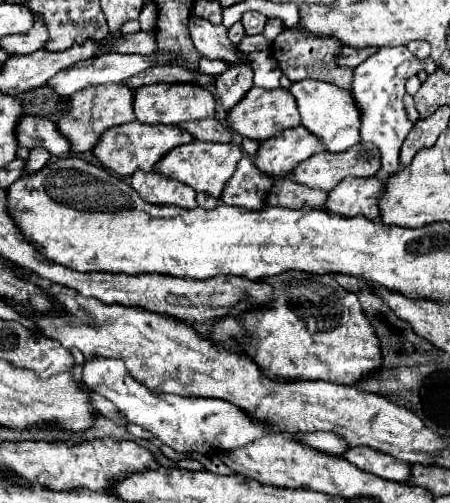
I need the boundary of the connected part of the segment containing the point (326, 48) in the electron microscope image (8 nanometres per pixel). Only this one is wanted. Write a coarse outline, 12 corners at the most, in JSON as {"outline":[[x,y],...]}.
{"outline":[[284,29],[272,53],[292,83],[340,89],[352,69],[336,65],[340,41]]}

